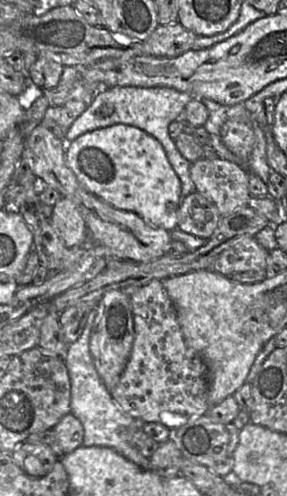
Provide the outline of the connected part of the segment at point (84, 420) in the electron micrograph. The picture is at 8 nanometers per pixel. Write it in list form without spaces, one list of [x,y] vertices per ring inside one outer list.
[[[93,310],[88,316],[82,334],[75,342],[68,346],[67,354],[64,358],[71,385],[70,413],[78,418],[83,425],[83,446],[112,448],[119,454],[126,456],[130,461],[150,469],[150,459],[142,455],[141,452],[127,440],[128,428],[142,427],[145,423],[141,420],[134,419],[118,407],[94,366],[90,353],[90,336],[95,318],[96,311]]]

